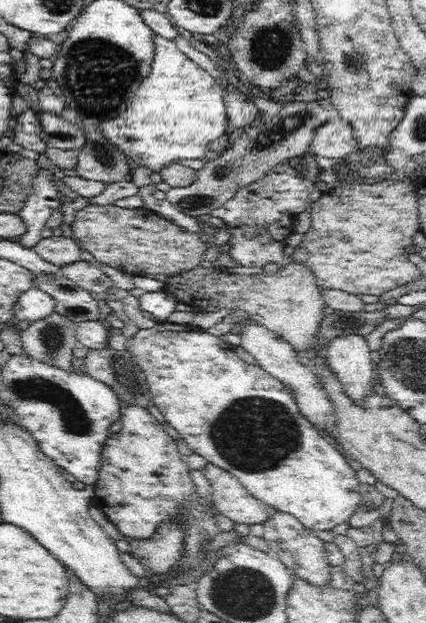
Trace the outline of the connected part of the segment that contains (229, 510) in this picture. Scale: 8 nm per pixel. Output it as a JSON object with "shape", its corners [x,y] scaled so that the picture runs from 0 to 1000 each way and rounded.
{"shape":[[[488,743],[477,754],[495,775],[498,814],[552,839],[617,841],[627,833],[622,807],[601,801],[540,758]]]}

